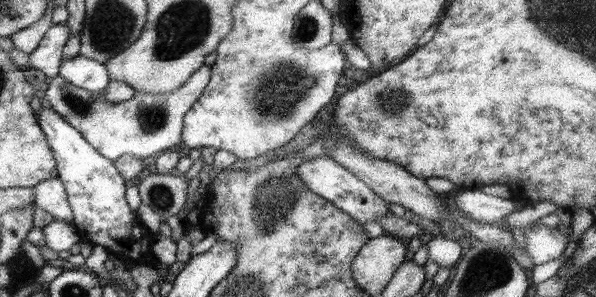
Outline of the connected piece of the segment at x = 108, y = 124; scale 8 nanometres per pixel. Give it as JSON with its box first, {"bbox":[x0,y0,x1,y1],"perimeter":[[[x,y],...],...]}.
{"bbox":[45,65,212,161],"perimeter":[[[203,65],[181,88],[167,94],[139,92],[131,100],[113,104],[103,96],[94,99],[89,92],[69,84],[57,75],[49,80],[45,96],[53,110],[75,128],[91,147],[108,160],[115,161],[123,154],[144,160],[159,155],[182,142],[185,113],[197,102],[210,81],[212,66]]]}

